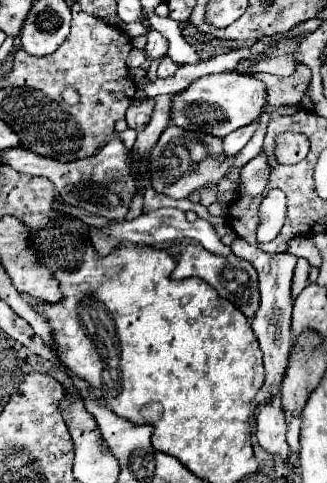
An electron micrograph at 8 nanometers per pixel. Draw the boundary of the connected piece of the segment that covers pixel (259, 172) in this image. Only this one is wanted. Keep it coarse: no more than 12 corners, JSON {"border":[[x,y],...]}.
{"border":[[253,157],[235,193],[261,195],[269,181],[269,157]]}

